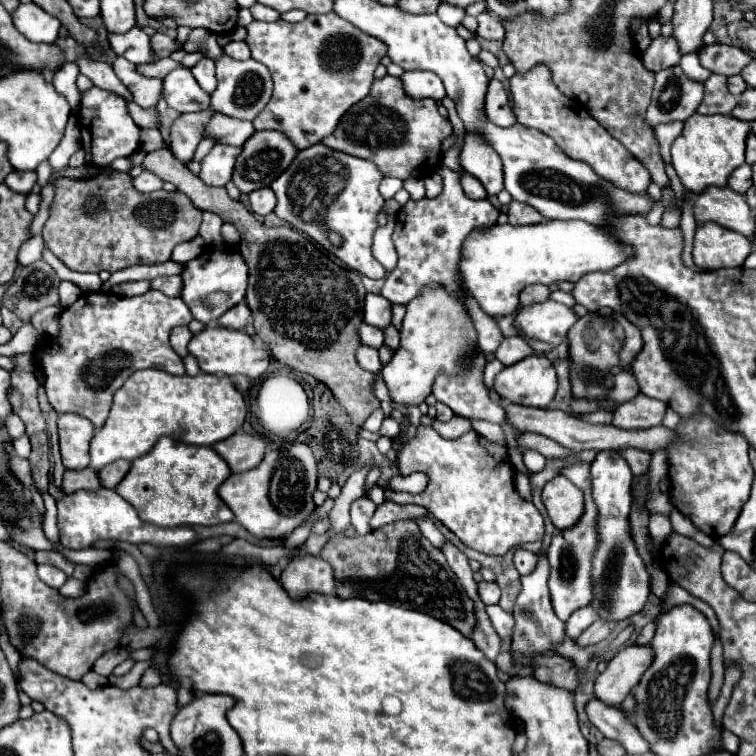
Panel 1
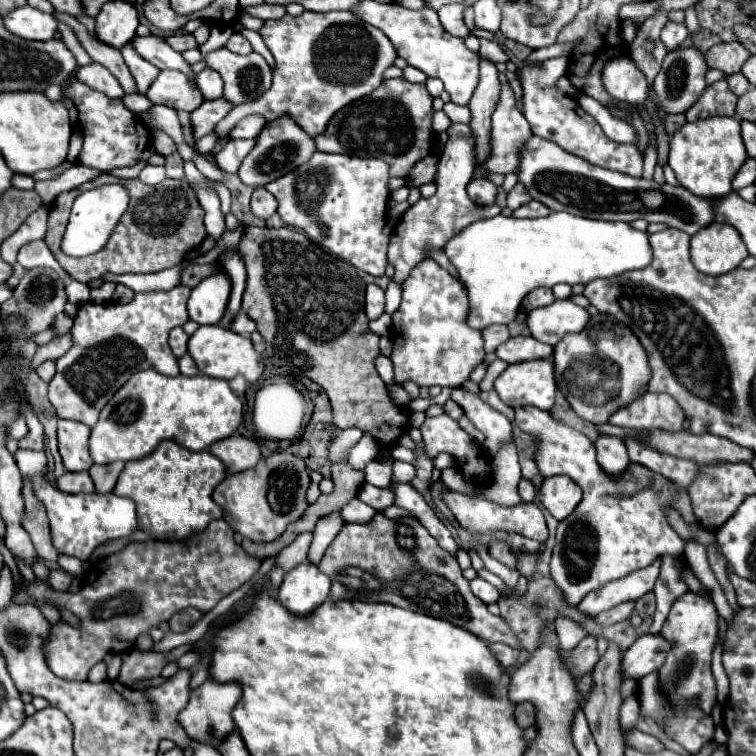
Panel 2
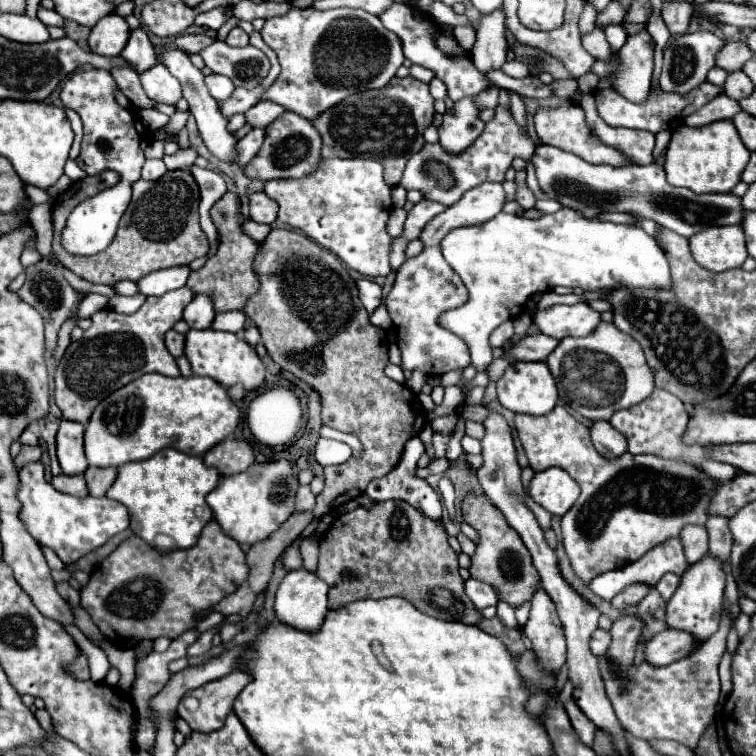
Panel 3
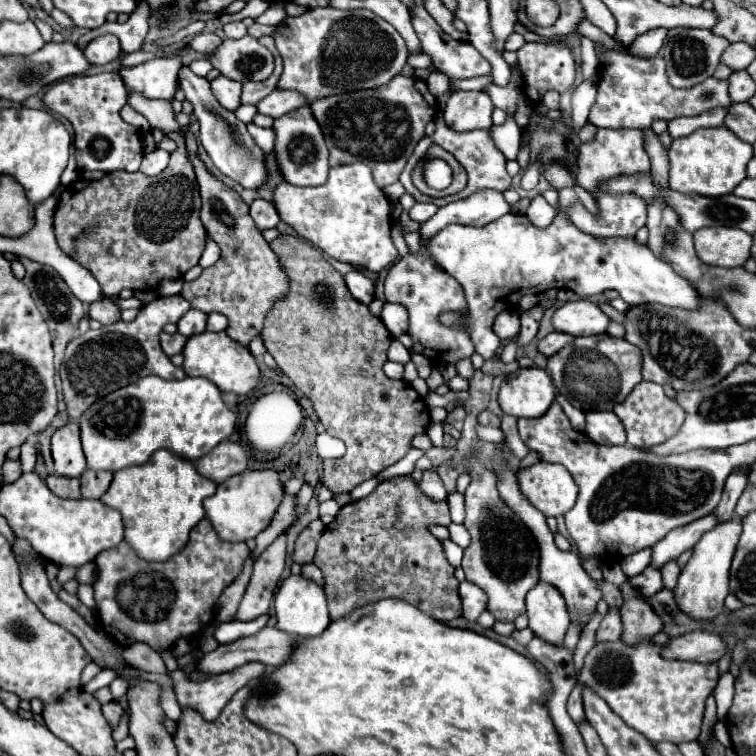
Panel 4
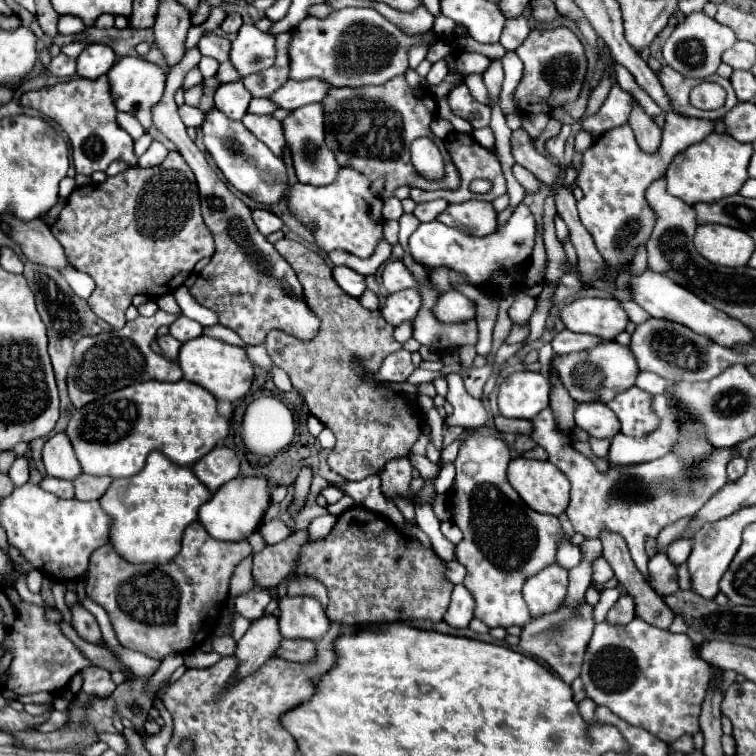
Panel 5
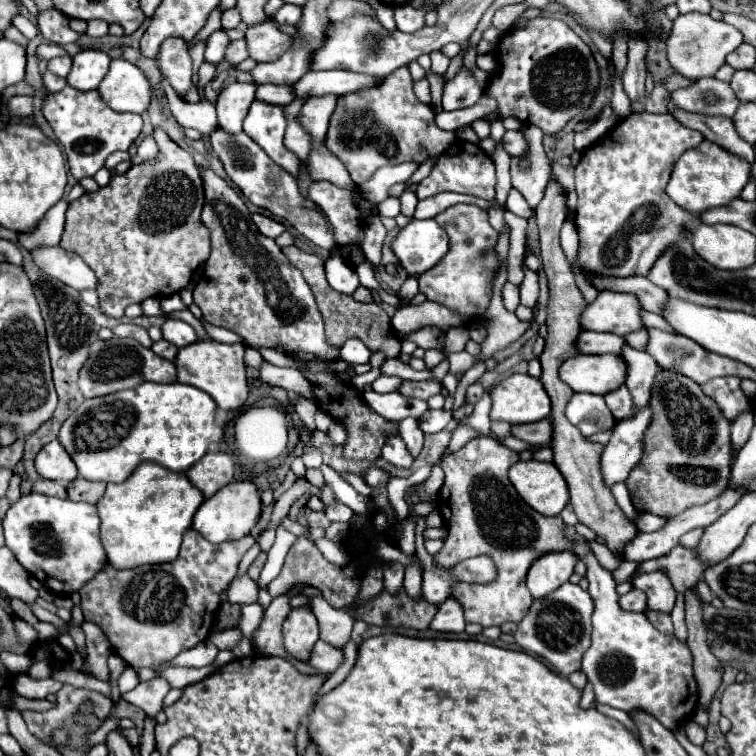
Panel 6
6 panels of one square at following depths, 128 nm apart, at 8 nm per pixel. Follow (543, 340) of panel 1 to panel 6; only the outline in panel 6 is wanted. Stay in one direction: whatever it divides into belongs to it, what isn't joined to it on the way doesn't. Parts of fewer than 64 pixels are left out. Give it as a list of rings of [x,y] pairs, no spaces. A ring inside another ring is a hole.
[[[600,292],[598,298],[582,312],[582,328],[596,332],[614,332],[626,336],[642,330],[642,308],[636,296],[624,292]]]

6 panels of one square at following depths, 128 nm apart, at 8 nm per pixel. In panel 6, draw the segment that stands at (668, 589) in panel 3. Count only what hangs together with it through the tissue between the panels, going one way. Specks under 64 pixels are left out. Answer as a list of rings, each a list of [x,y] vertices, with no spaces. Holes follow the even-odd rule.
[[[694,528],[694,530],[686,532],[686,534],[680,538],[680,544],[682,544],[682,546],[688,546],[688,548],[694,548],[694,546],[698,546],[702,534],[704,534],[704,528]]]

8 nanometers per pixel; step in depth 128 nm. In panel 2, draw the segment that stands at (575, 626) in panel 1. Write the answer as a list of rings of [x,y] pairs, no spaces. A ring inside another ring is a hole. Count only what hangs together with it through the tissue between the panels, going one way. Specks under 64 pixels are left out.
[[[656,558],[648,568],[642,568],[640,572],[630,572],[620,580],[610,580],[608,584],[604,584],[604,588],[588,592],[588,596],[584,596],[578,608],[590,616],[598,616],[602,610],[608,610],[620,602],[638,600],[654,588],[654,582],[660,576],[660,564],[662,558]]]

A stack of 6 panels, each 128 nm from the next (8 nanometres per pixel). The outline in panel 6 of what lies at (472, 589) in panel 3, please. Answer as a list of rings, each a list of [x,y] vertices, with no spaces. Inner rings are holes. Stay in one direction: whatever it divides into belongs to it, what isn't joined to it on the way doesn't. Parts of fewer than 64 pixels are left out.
[[[452,598],[446,600],[438,608],[438,612],[436,612],[436,616],[434,616],[432,624],[430,624],[430,628],[436,630],[436,632],[464,632],[464,626],[466,626],[466,622],[464,622],[462,608]]]

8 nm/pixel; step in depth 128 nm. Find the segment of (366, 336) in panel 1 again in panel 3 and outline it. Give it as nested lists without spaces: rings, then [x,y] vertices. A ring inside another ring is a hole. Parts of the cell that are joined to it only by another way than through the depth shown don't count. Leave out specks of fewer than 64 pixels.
[[[380,304],[380,306],[370,314],[370,322],[372,322],[372,324],[376,324],[376,326],[380,326],[380,328],[384,328],[384,330],[392,326],[392,320],[390,320],[388,310],[386,310],[386,306],[384,306],[384,304]]]

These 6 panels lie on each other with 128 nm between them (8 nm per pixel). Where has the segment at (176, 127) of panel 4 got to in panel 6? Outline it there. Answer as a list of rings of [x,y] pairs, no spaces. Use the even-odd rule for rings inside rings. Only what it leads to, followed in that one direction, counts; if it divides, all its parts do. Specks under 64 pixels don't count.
[[[218,7],[215,8],[211,12],[204,28],[202,28],[202,30],[198,32],[198,36],[196,36],[194,40],[192,40],[192,44],[196,44],[196,42],[204,42],[204,40],[206,40],[206,38],[208,38],[208,36],[210,36],[212,32],[214,32],[214,30],[220,29],[221,28],[221,15],[222,15],[222,12],[220,11],[220,9]],[[202,170],[202,178],[206,190],[202,222],[210,230],[212,254],[206,260],[202,278],[194,288],[194,302],[200,306],[204,320],[214,326],[236,332],[240,338],[244,338],[246,346],[256,350],[270,348],[270,350],[284,350],[290,354],[296,352],[314,354],[318,358],[324,358],[326,362],[340,360],[340,348],[328,344],[324,336],[324,322],[320,310],[316,306],[310,286],[302,278],[302,272],[288,262],[288,258],[282,254],[282,250],[276,246],[272,238],[266,238],[258,232],[244,200],[220,176],[216,176],[212,170]]]

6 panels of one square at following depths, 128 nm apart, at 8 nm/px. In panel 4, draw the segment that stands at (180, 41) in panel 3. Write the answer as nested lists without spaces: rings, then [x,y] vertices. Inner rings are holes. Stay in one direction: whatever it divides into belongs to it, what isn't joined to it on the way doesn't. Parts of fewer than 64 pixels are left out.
[[[196,34],[194,38],[190,38],[190,48],[194,48],[196,52],[202,54],[212,54],[216,52],[216,48],[222,44],[222,40],[216,34]]]

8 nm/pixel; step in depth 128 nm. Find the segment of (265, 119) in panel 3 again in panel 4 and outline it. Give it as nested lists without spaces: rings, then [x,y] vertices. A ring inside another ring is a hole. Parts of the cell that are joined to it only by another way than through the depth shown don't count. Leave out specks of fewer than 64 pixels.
[[[276,88],[272,94],[260,100],[260,104],[256,104],[260,114],[268,114],[272,118],[280,118],[282,114],[288,114],[300,106],[304,106],[304,96],[300,96],[298,92],[288,92],[284,88]]]

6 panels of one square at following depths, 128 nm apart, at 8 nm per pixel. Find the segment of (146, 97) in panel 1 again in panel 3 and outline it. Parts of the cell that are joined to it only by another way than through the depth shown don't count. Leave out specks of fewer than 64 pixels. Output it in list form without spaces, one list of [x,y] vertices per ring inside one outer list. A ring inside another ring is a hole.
[[[142,26],[136,28],[136,30],[130,30],[128,44],[122,50],[122,58],[126,58],[130,64],[134,64],[138,74],[148,70],[148,68],[152,68],[156,64],[154,46],[148,40],[148,34],[146,34],[146,30]]]

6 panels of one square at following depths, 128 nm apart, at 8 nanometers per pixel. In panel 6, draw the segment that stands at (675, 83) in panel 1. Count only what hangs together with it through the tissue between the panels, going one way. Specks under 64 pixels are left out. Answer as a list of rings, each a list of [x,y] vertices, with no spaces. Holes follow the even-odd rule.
[[[692,12],[680,14],[674,20],[672,32],[666,42],[666,52],[668,52],[668,62],[676,68],[678,74],[686,78],[708,78],[718,72],[718,68],[726,62],[726,56],[736,50],[742,44],[742,34],[736,32],[734,26],[715,20],[710,15]]]

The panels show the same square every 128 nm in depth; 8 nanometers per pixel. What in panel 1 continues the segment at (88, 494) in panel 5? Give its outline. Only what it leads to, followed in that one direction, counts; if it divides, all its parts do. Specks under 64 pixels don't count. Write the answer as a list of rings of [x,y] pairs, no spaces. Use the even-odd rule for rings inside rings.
[[[116,460],[116,462],[108,464],[108,466],[104,466],[98,472],[98,478],[100,478],[104,488],[116,488],[118,482],[126,476],[128,470],[130,470],[130,462],[128,460]]]

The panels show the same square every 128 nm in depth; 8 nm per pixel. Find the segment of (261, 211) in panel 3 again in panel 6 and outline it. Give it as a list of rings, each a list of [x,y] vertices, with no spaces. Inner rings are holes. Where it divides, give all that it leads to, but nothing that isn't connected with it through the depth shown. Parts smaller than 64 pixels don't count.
[[[252,214],[252,220],[256,222],[258,230],[260,230],[264,236],[268,236],[268,238],[278,238],[278,236],[286,230],[284,224],[276,222],[276,220],[272,220],[272,218],[264,216],[264,214]]]

